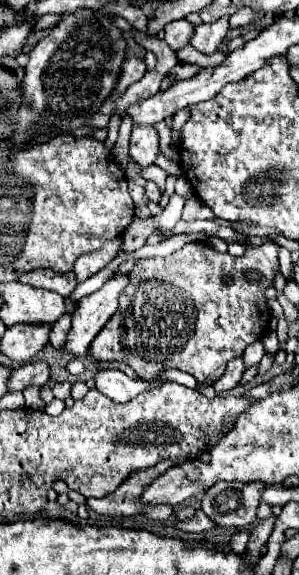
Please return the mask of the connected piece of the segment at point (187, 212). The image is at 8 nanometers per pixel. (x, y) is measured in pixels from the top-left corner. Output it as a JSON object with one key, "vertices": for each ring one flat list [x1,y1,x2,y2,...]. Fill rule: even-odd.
{"vertices":[[194,195,186,201,184,205,184,213,182,213,182,219,184,221,196,221,196,219,214,219,214,213,204,205,200,203]]}

